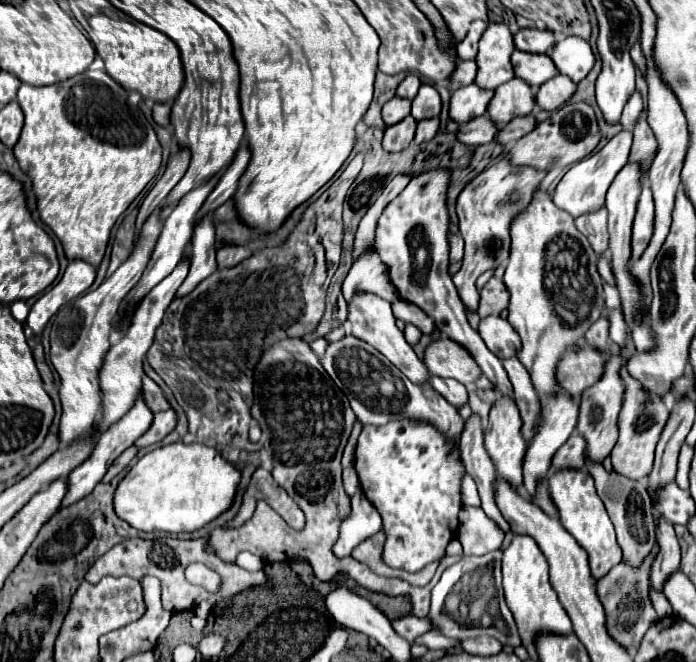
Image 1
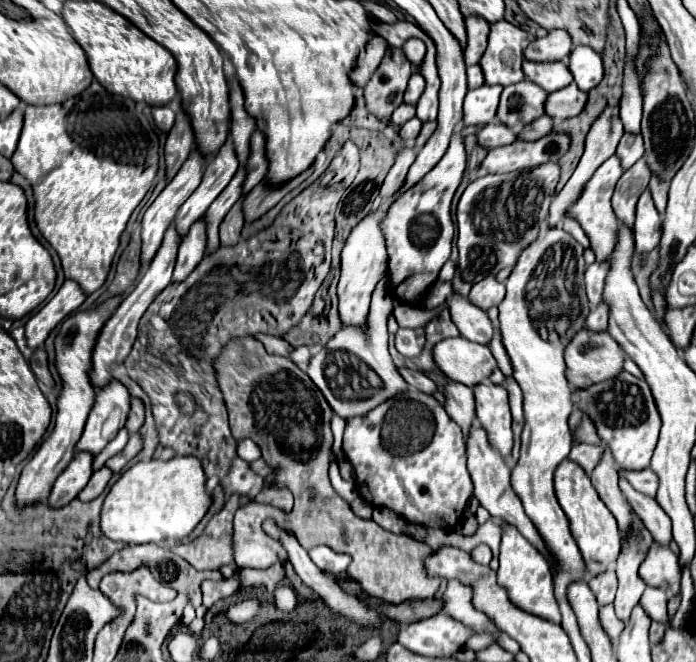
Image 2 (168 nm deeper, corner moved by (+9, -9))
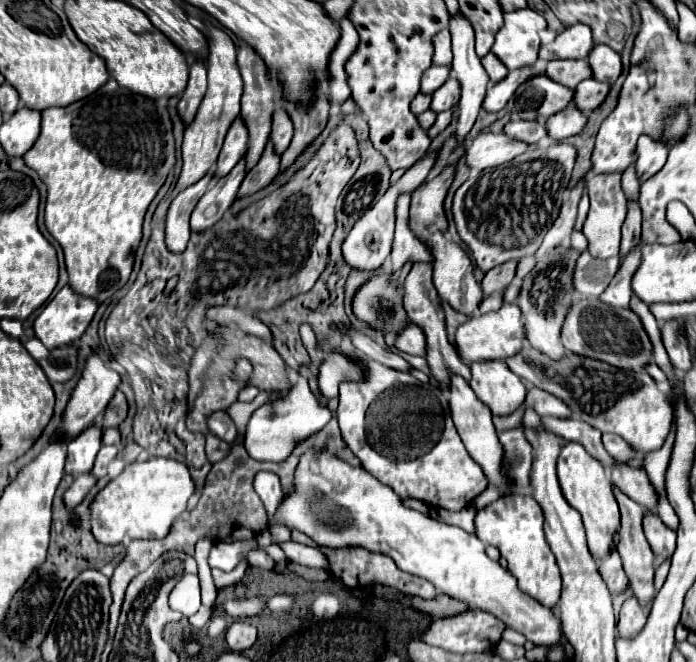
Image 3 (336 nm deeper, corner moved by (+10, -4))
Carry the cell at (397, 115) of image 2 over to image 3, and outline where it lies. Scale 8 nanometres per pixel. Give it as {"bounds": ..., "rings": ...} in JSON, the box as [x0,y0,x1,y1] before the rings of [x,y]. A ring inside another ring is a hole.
{"bounds":[411,92,431,114],"rings":[[[419,92],[419,96],[417,96],[417,98],[413,100],[413,104],[411,104],[413,114],[421,114],[421,112],[429,110],[429,104],[431,104],[431,96],[429,96],[429,94],[421,94],[421,92]]]}

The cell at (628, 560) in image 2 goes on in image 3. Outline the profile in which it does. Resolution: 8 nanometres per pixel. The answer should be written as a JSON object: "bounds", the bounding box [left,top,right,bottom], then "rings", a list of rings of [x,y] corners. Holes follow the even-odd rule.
{"bounds":[617,598,647,638],"rings":[[[629,598],[621,608],[617,632],[619,632],[621,638],[633,638],[643,630],[645,622],[647,622],[645,610],[639,606],[639,602],[635,598]]]}

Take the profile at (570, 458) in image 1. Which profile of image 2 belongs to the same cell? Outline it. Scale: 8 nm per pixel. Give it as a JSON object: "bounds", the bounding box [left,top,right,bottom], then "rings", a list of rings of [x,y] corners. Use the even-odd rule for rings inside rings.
{"bounds":[568,443,602,473],"rings":[[[574,443],[568,459],[578,463],[586,473],[590,473],[594,469],[594,465],[598,463],[600,453],[602,453],[602,447],[594,447],[594,445],[586,445],[586,443]]]}

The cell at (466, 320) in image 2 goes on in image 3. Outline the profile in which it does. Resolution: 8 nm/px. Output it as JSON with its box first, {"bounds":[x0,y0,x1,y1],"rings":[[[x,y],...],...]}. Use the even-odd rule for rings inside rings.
{"bounds":[425,230,483,316],"rings":[[[431,230],[427,234],[425,246],[429,248],[429,252],[433,256],[433,284],[439,290],[439,296],[463,314],[469,314],[469,316],[477,314],[477,302],[481,302],[483,292],[475,280],[473,262],[469,258],[469,254],[463,250],[463,246],[451,242],[443,232],[435,232],[435,230]]]}

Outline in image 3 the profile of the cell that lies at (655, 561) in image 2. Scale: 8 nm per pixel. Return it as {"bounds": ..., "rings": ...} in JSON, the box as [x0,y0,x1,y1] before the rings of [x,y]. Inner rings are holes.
{"bounds":[643,510,677,560],"rings":[[[645,510],[645,514],[643,514],[643,532],[645,532],[657,560],[673,556],[677,534],[675,534],[675,530],[671,530],[669,526],[665,526],[661,522],[657,512]]]}

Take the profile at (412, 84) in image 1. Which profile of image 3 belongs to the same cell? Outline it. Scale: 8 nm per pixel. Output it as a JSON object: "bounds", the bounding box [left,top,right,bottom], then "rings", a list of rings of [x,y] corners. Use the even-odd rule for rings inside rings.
{"bounds":[421,66,451,94],"rings":[[[433,66],[433,68],[429,68],[429,72],[425,72],[425,76],[421,80],[421,92],[433,94],[437,88],[441,88],[447,82],[449,72],[451,72],[449,66]]]}

